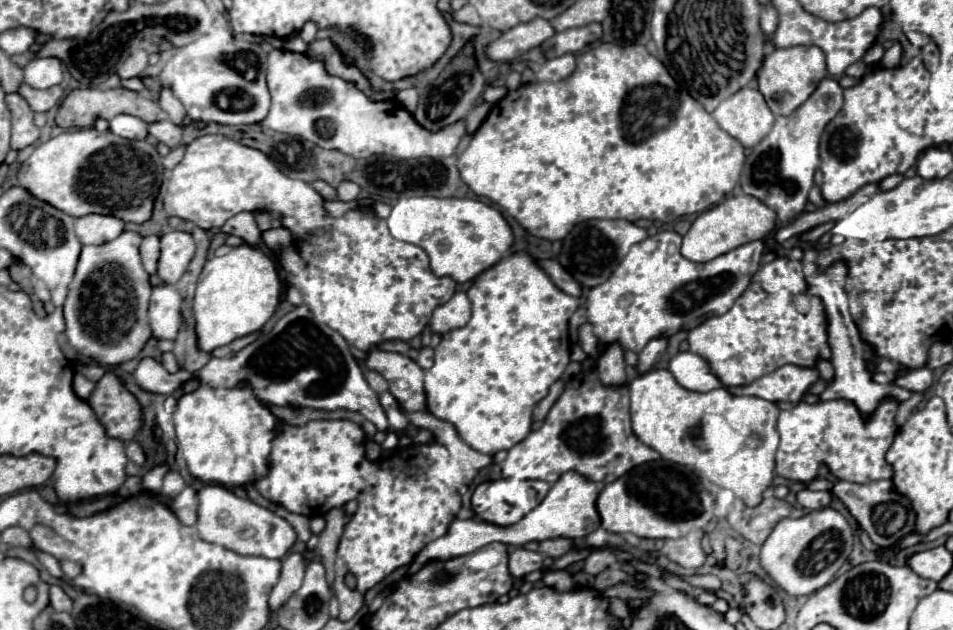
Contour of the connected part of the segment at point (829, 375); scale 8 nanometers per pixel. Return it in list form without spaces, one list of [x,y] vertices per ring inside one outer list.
[[[817,355],[817,361],[815,361],[815,365],[813,365],[813,367],[817,367],[821,379],[825,379],[825,381],[829,381],[829,383],[831,383],[833,379],[835,381],[831,357],[829,357],[829,359],[825,359],[825,355]]]

